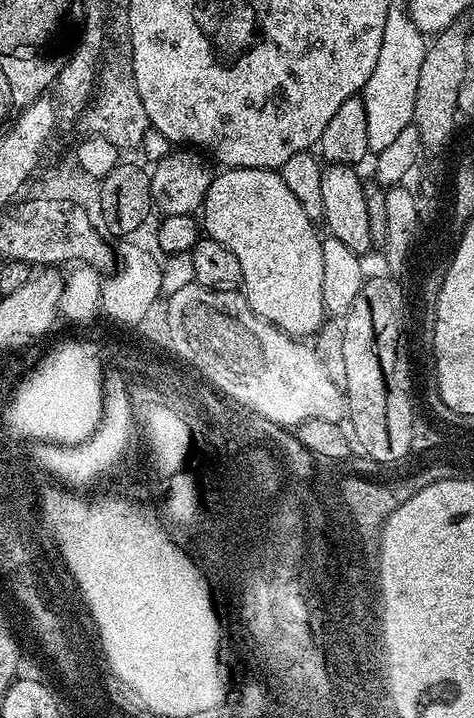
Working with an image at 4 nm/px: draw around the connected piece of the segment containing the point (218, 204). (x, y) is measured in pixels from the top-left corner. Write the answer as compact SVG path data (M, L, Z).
M229 168L221 173L221 176L220 173L213 175L212 184L208 187L202 205L202 213L204 212L202 228L207 239L222 242L222 246L226 246L226 250L231 250L234 258L238 258L238 262L242 265L242 291L244 297L248 299L250 310L254 310L254 314L261 316L272 327L280 329L286 336L293 338L315 337L326 319L322 302L322 236L316 233L317 225L310 218L306 218L306 210L302 210L302 202L298 202L298 198L294 198L294 194L290 191L290 186L286 186L286 182L282 182L279 171L270 168Z

